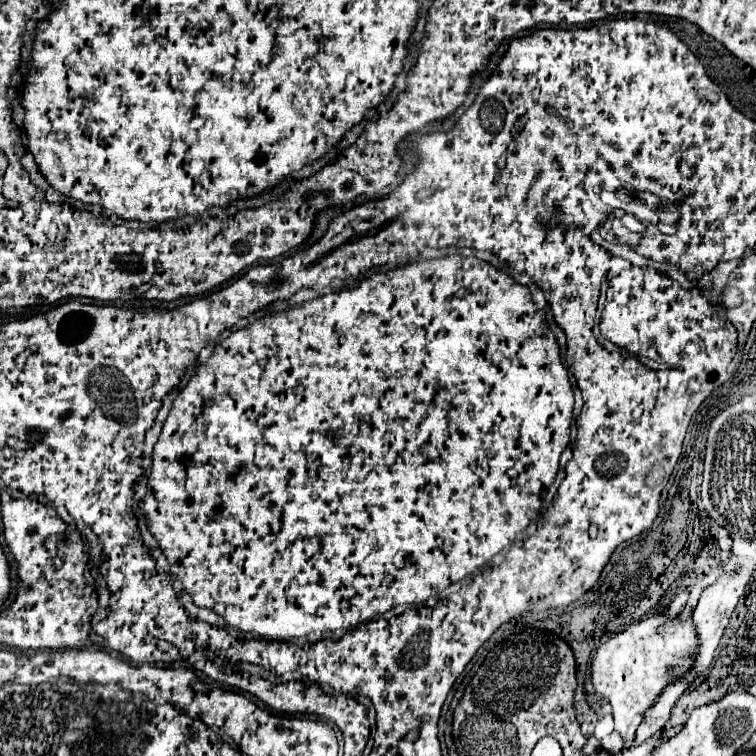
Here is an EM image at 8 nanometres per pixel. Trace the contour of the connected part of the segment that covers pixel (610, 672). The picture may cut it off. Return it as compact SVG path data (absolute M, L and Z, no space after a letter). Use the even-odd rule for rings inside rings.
M663 614L635 622L599 646L591 666L593 688L599 698L605 698L613 704L615 730L625 742L623 752L633 746L635 730L643 718L643 712L655 702L661 688L691 668L695 646L697 638L691 620L667 620ZM669 666L675 668L675 672L667 672Z

